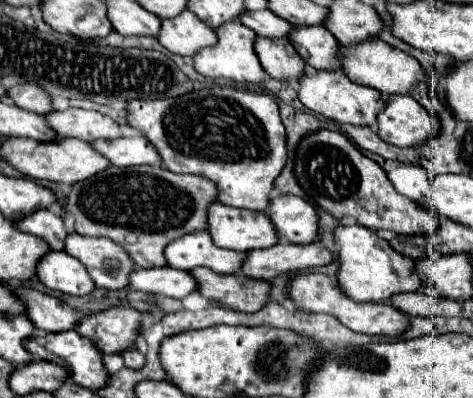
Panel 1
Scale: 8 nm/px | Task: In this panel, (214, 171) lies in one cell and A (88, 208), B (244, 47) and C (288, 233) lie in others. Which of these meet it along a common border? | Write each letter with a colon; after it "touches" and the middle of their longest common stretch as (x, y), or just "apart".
A: touches (194, 174)
B: touches (240, 86)
C: touches (267, 202)

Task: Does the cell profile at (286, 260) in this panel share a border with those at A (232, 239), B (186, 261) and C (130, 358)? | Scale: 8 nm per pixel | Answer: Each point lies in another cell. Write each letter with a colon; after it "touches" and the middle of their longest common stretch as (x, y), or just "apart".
A: touches (262, 247)
B: touches (241, 262)
C: apart

